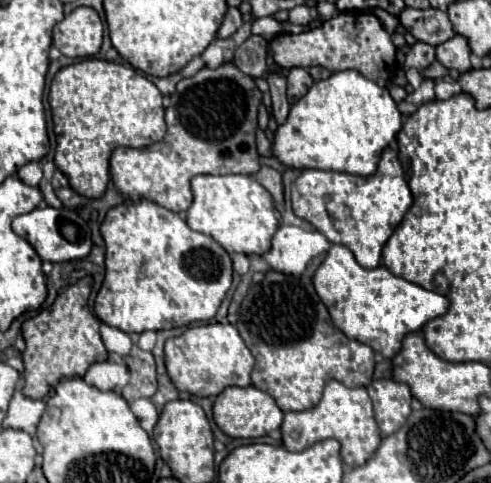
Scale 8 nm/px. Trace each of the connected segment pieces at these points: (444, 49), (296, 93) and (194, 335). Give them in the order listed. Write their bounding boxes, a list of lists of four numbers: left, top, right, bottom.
[[437,35,471,73],[287,67,313,103],[165,323,255,397]]

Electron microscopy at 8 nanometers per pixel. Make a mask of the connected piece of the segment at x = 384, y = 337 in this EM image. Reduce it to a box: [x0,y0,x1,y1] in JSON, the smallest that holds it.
[313,245,449,359]

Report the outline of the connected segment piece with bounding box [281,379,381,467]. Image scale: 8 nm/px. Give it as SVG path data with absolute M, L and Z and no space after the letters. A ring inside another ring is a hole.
M335 379L327 381L319 405L299 413L293 411L285 413L285 419L281 423L281 433L283 433L283 445L289 451L303 451L323 439L337 439L341 443L343 463L349 467L359 467L367 463L381 443L381 433L373 415L367 389L365 387L349 389Z

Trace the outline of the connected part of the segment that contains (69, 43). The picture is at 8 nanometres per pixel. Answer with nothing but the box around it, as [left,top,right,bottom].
[53,7,103,57]

